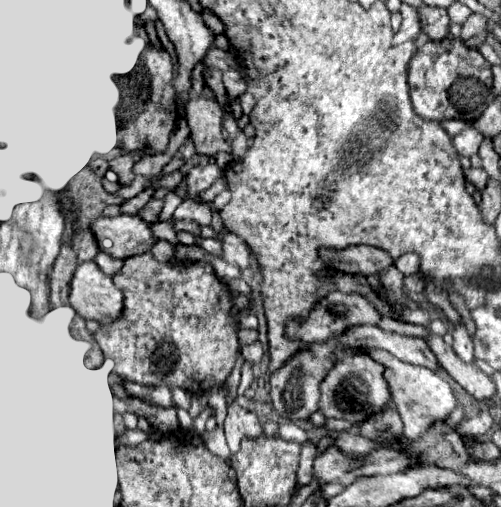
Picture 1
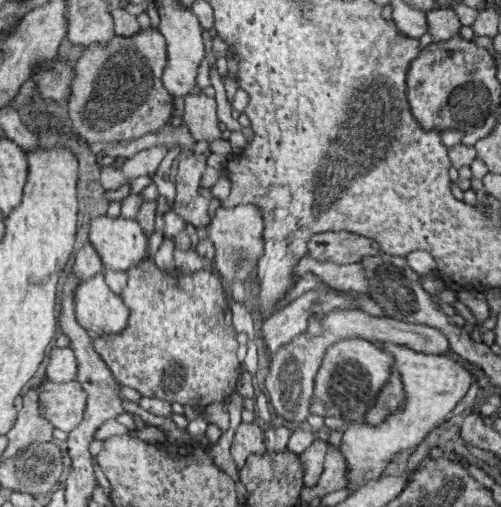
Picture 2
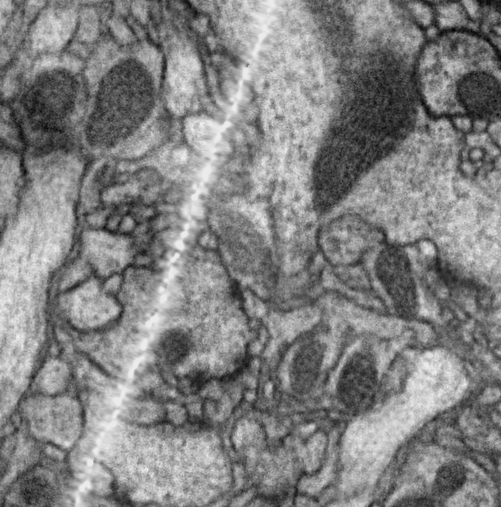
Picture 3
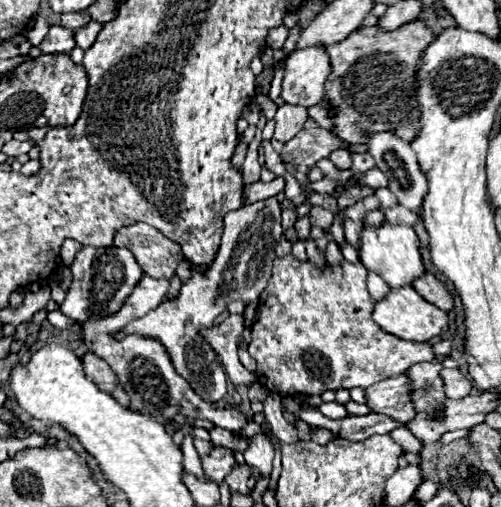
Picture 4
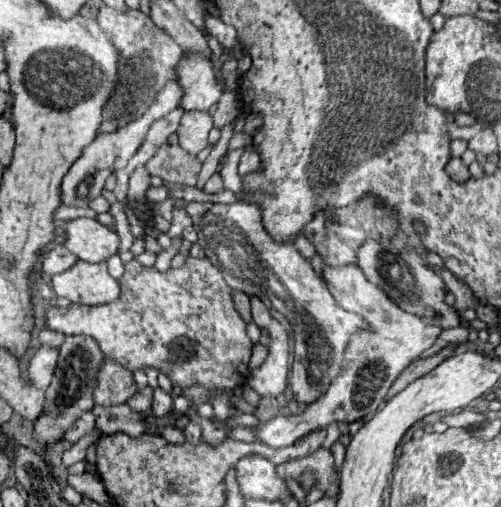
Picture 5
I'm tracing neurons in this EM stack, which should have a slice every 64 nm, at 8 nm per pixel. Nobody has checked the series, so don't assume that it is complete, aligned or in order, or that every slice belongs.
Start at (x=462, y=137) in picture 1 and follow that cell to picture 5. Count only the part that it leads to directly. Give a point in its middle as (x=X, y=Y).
(x=484, y=142)

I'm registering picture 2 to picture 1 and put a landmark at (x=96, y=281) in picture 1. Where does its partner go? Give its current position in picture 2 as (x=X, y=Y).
(x=104, y=298)

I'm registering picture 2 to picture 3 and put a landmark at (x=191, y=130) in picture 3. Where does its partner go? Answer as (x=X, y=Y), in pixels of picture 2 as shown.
(x=191, y=110)

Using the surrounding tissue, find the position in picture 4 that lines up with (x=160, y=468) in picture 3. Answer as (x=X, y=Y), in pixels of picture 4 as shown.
(x=338, y=485)

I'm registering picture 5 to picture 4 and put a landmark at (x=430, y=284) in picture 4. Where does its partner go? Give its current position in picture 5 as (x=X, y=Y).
(x=68, y=253)

